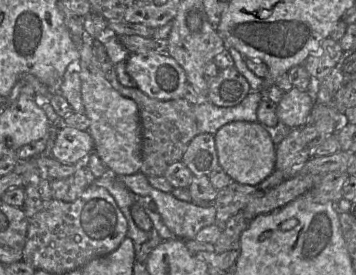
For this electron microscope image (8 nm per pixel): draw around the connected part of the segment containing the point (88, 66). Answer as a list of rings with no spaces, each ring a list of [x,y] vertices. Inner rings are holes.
[[[86,31],[82,34],[82,44],[77,47],[79,59],[77,68],[81,80],[81,96],[84,114],[89,120],[90,133],[95,151],[108,170],[116,175],[132,175],[140,171],[141,160],[141,124],[136,103],[117,92],[105,78],[93,51],[93,40]]]

